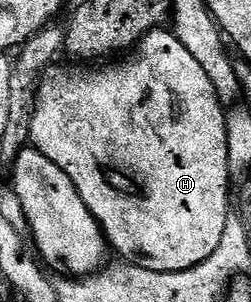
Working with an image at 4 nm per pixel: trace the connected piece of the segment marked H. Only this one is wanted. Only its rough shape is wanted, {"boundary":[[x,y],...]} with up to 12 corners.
{"boundary":[[169,28],[55,63],[33,148],[141,269],[232,216],[226,109]]}

